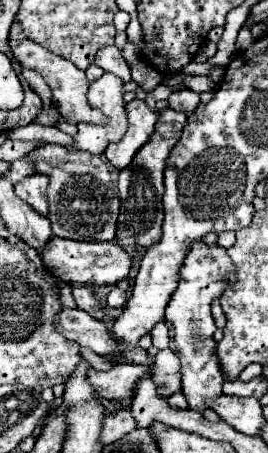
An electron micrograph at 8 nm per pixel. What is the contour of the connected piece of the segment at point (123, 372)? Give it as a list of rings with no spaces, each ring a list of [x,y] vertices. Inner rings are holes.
[[[131,364],[113,366],[109,372],[91,370],[91,374],[87,374],[87,382],[95,386],[101,398],[117,402],[129,402],[133,384],[141,378],[145,378],[143,366],[131,366]]]

